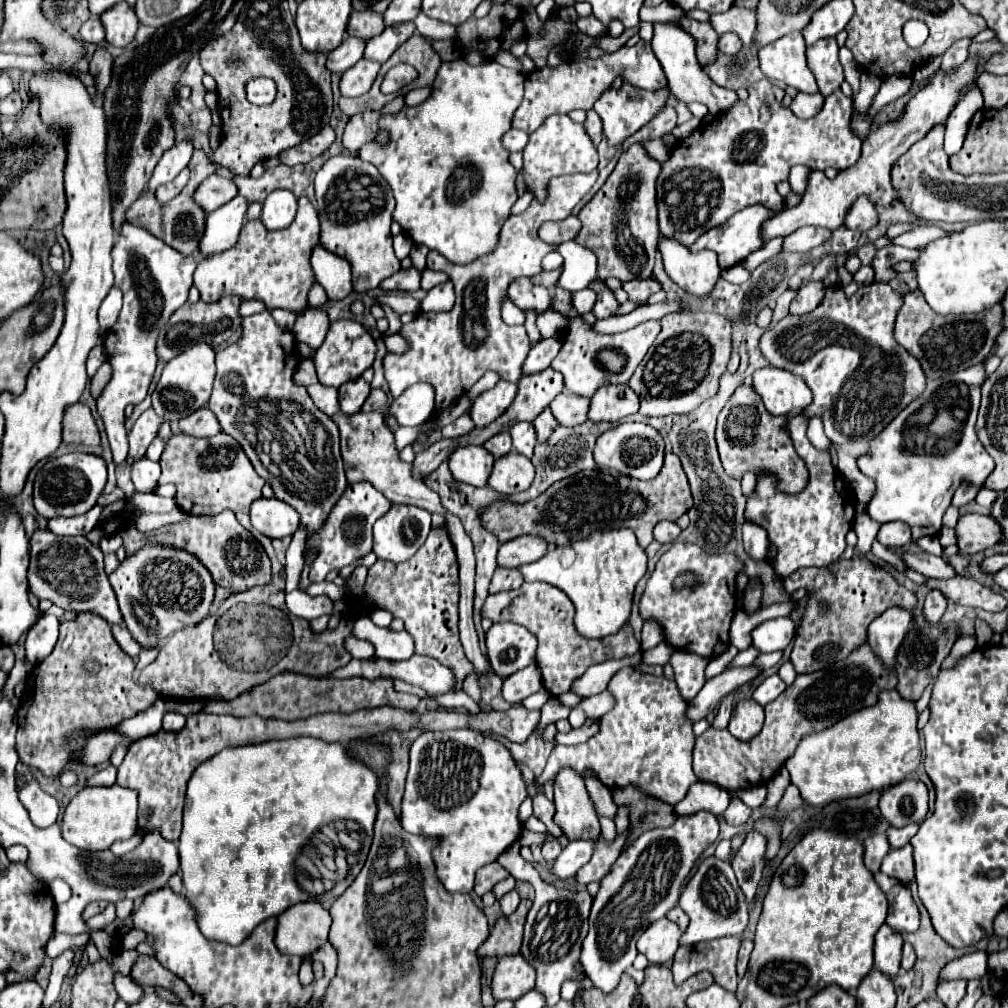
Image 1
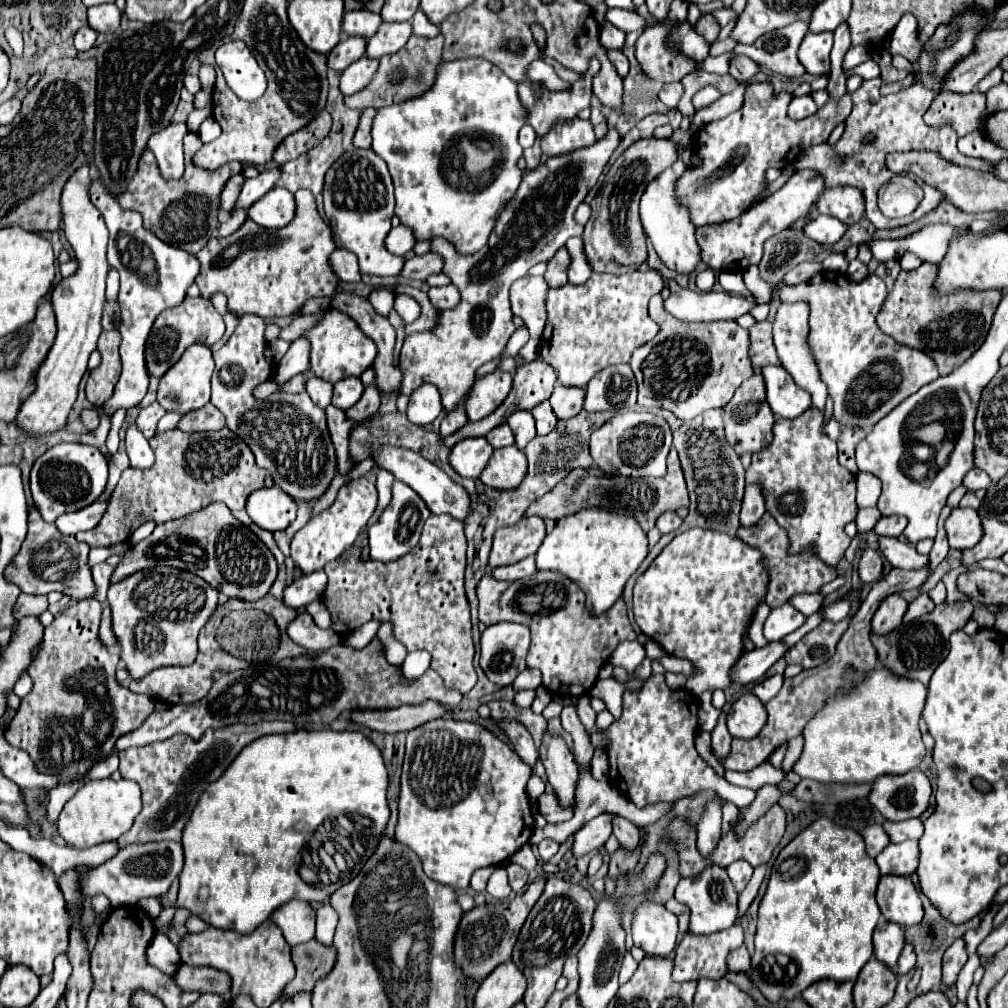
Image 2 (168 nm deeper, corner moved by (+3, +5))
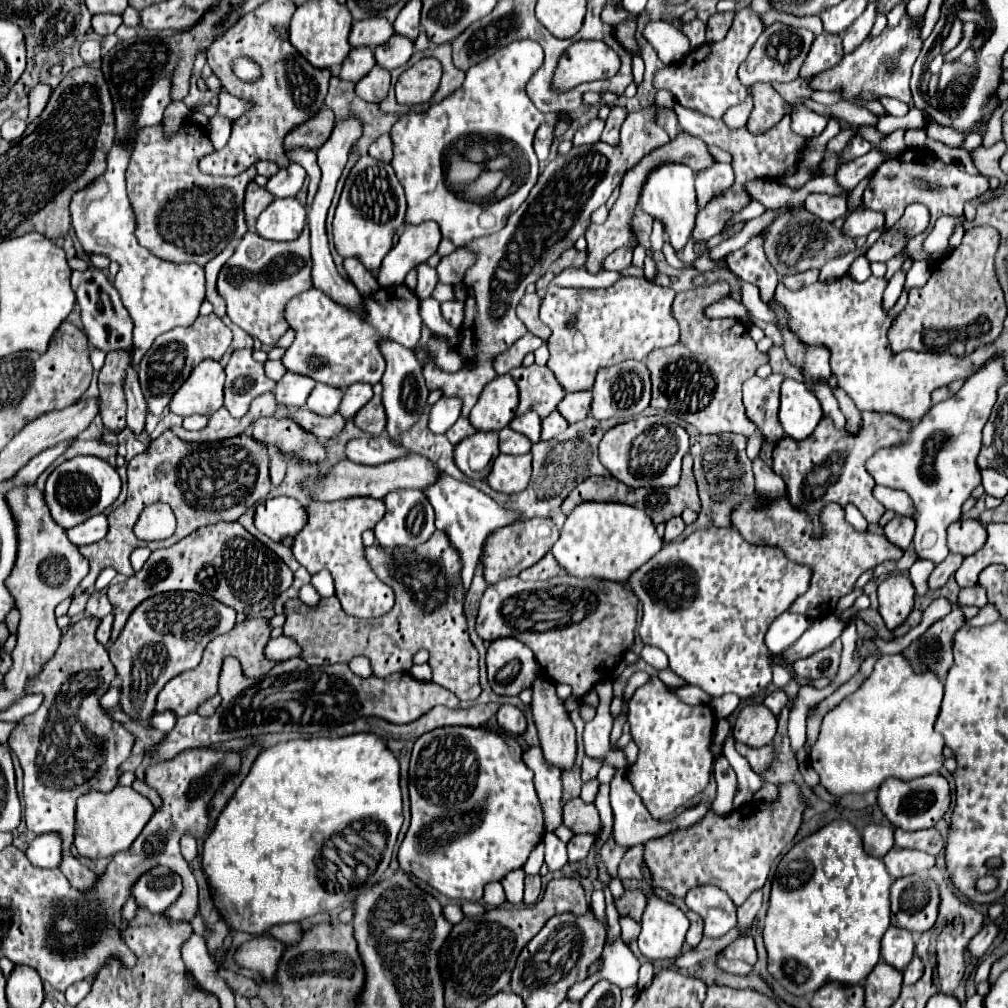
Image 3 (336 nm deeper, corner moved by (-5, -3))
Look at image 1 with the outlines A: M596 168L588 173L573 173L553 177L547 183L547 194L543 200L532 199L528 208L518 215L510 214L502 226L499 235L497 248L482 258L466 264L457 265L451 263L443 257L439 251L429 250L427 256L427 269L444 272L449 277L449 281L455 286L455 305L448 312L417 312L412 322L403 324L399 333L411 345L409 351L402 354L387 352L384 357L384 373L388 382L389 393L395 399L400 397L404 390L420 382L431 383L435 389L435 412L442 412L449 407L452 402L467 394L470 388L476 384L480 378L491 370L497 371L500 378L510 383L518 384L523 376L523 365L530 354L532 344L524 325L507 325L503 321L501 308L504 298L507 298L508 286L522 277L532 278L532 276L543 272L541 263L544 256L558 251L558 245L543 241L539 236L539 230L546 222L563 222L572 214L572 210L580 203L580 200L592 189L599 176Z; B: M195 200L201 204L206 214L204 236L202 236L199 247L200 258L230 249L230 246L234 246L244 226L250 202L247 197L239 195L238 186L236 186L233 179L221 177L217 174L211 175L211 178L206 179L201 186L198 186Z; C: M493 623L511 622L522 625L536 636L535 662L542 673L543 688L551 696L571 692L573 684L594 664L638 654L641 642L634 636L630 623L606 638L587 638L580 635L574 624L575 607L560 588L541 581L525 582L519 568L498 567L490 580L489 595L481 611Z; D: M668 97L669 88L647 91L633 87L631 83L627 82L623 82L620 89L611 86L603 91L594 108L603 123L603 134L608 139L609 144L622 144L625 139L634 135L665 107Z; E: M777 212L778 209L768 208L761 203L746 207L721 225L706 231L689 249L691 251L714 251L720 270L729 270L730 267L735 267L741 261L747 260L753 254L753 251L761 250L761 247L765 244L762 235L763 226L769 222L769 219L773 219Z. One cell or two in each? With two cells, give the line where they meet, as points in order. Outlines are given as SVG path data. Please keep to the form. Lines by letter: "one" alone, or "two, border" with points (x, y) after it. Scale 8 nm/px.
A: one
B: two, border (238, 194), (222, 204), (206, 214)
C: two, border (525, 582), (517, 588), (500, 590), (489, 594)
D: one
E: one

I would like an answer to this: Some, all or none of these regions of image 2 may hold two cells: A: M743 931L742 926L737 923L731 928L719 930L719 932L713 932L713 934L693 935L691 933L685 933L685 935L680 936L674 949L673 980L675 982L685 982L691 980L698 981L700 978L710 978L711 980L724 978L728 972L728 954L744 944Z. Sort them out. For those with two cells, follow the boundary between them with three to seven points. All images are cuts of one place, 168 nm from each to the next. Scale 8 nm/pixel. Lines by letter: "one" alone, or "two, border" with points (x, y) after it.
A: one

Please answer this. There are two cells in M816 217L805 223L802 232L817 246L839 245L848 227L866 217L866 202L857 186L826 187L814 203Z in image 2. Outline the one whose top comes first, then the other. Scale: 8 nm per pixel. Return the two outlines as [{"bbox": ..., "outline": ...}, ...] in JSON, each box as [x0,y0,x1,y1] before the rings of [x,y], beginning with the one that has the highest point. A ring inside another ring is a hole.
[{"bbox":[814,186,866,227],"outline":[[[857,186],[826,187],[814,203],[816,213],[838,218],[852,227],[866,217],[866,202]]]},{"bbox":[802,214,847,247],"outline":[[[817,214],[813,220],[805,223],[802,232],[820,247],[821,244],[829,244],[831,246],[835,242],[836,245],[839,245],[847,229],[847,225],[840,222],[838,218]]]}]

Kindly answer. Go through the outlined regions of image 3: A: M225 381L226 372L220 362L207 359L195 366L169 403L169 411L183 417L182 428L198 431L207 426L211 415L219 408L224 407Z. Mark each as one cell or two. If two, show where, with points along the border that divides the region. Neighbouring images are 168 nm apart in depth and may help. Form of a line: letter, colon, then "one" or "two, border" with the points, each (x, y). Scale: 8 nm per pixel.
A: two, border (210, 416), (195, 413), (183, 417)

